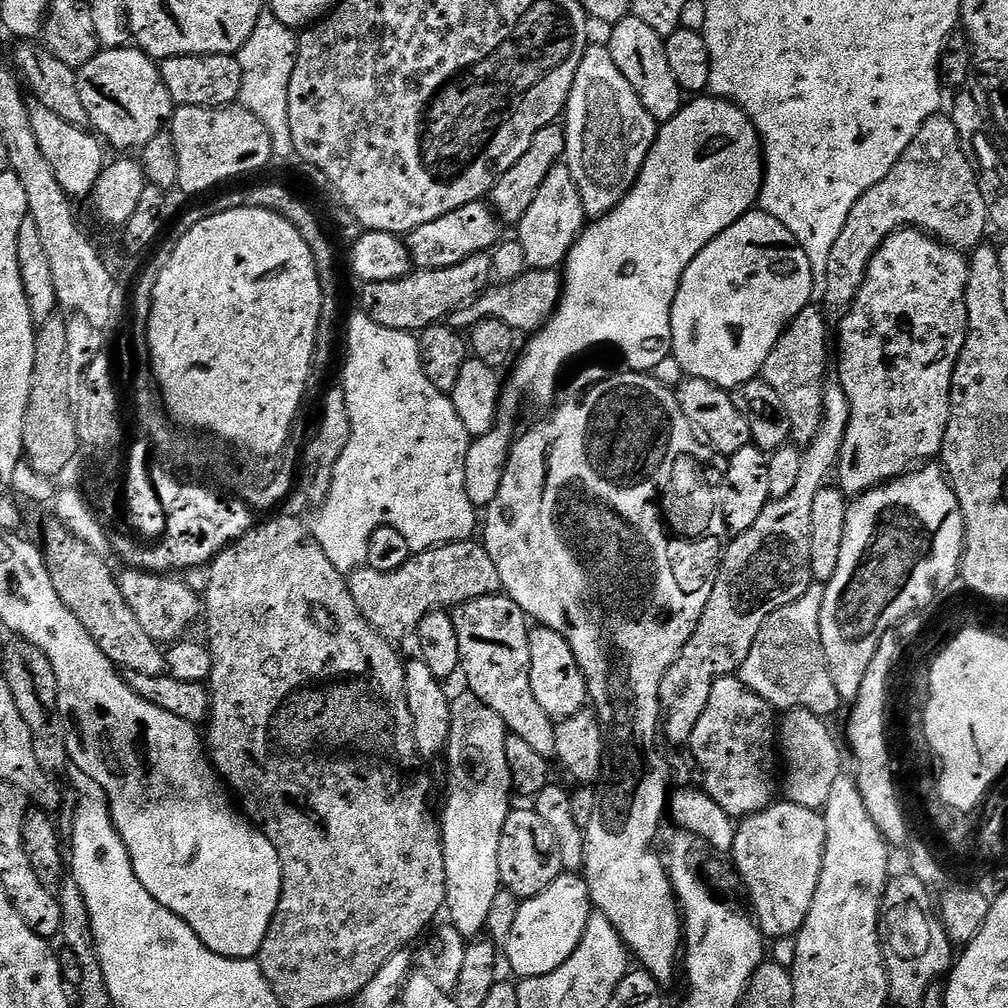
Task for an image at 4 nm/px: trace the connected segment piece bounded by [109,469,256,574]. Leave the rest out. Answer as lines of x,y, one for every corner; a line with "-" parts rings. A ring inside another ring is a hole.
155,469
151,473
152,483
167,516
165,532
152,545
144,545
141,541
133,537
130,539
120,532
113,533
109,537
109,553
112,558
114,556
121,562
121,567
161,574
183,572
192,567
205,567
222,549
242,539
252,527
255,527
255,513
242,499
235,497
226,500
212,492
204,493
194,486
184,486
174,478
173,471
166,470

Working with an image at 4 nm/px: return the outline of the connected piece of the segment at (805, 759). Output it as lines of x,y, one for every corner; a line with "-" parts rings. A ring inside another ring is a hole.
793,708
788,716
778,724
778,748
784,751
782,756
782,768
784,764
784,784
782,780
782,792
786,795
787,803
797,804
822,810
833,788
834,778
841,769
842,752
832,737
832,732
827,728
821,717
810,714
805,708

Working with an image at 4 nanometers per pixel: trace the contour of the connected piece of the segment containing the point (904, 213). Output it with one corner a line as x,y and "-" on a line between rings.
937,114
929,118
922,130
918,130
914,142
910,142
898,162
894,162
894,170
890,170
890,174
886,174
882,182
870,186
870,190
866,190
866,194
862,194
862,198
854,202
854,210
850,210
846,226
842,226
842,234
838,234
838,239
830,250
830,262
826,266
826,298
823,301
827,307
847,310
851,306
866,278
868,263
885,238
893,232
899,232
901,228
927,232
941,244
949,244
957,250
971,250
985,243
984,231
989,231
990,228
986,201
982,199
982,190
978,190
972,161
969,153
960,145
958,130
955,129
951,115

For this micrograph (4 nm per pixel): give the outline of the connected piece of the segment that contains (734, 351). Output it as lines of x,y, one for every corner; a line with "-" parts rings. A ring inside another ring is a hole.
763,210
747,212
734,226
722,230
686,266
672,307
672,355
685,376
706,378
706,382
714,382
720,388
737,388
763,373
770,350
774,350
785,328
803,308
809,307
811,300
812,271
806,250
798,246
794,234
778,218

